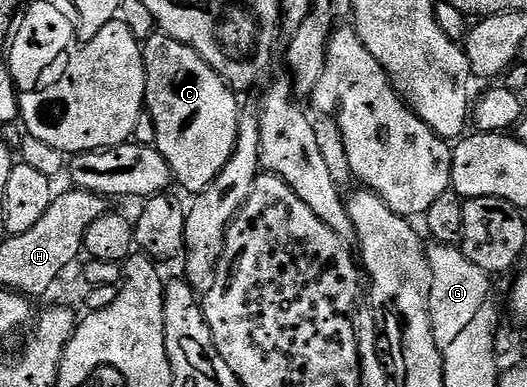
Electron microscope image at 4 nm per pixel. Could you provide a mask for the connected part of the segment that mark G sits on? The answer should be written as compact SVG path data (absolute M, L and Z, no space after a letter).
M436 243L427 253L432 272L432 296L429 301L432 332L437 346L443 350L467 328L472 317L490 299L492 279L485 270L467 260L460 247L456 245Z

